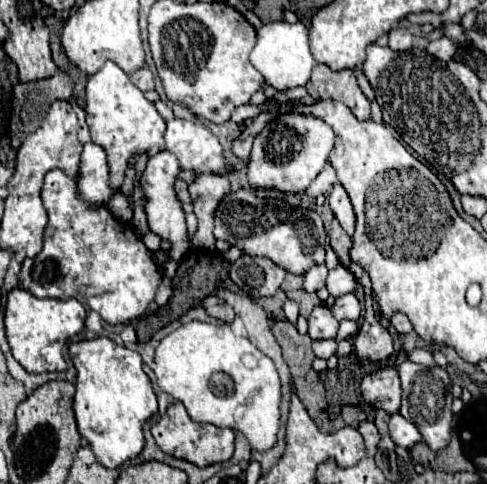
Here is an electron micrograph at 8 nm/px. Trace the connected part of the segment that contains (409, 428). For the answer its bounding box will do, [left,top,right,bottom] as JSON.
[390,414,422,448]

